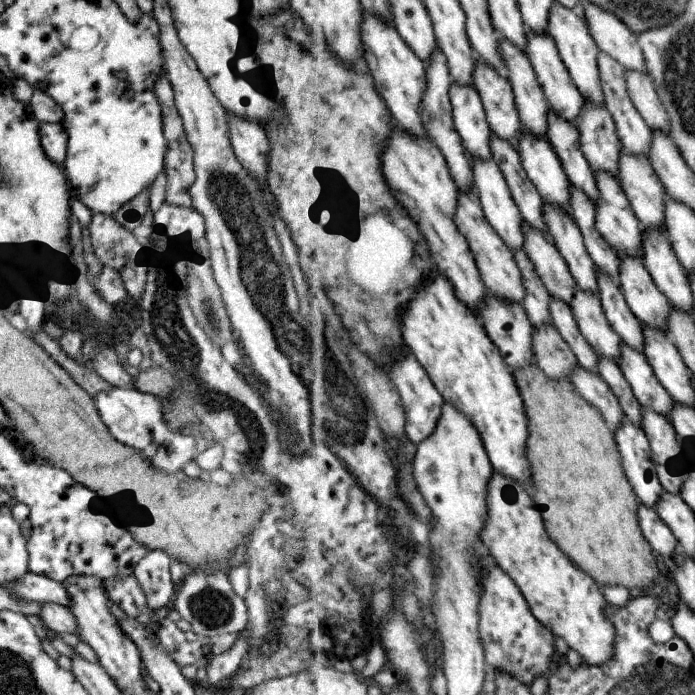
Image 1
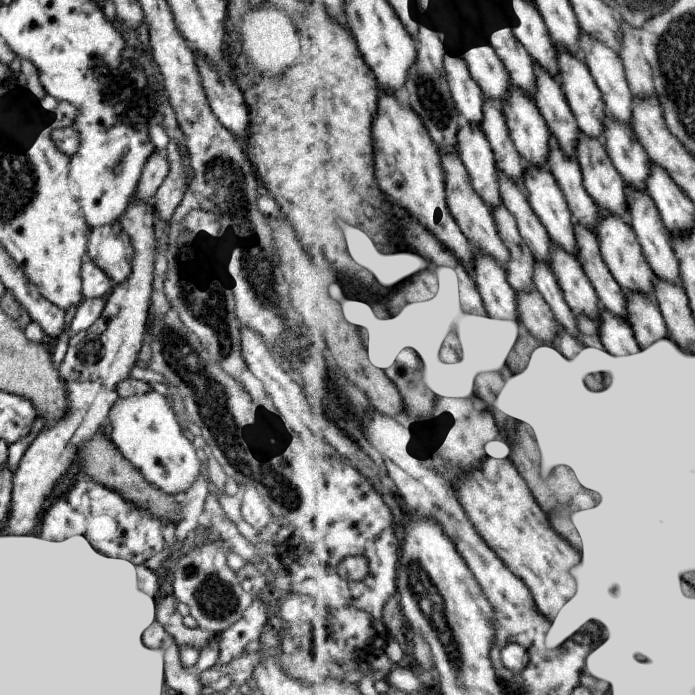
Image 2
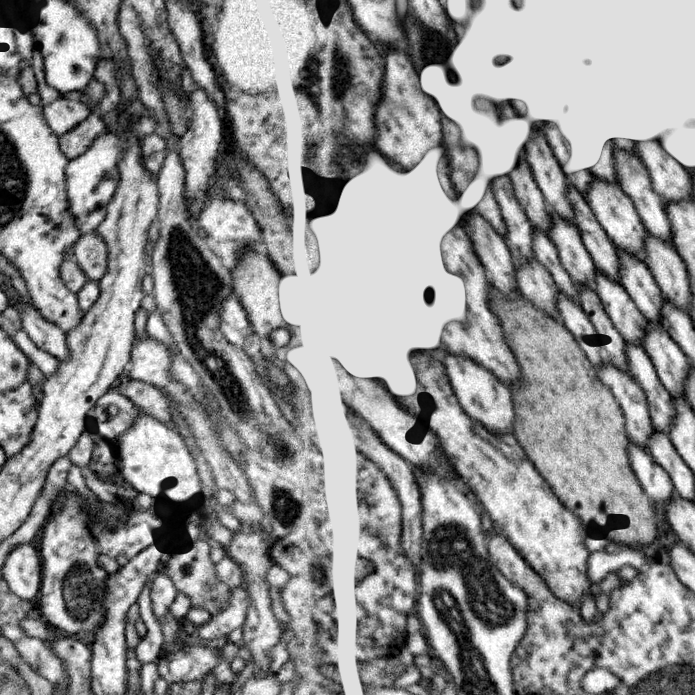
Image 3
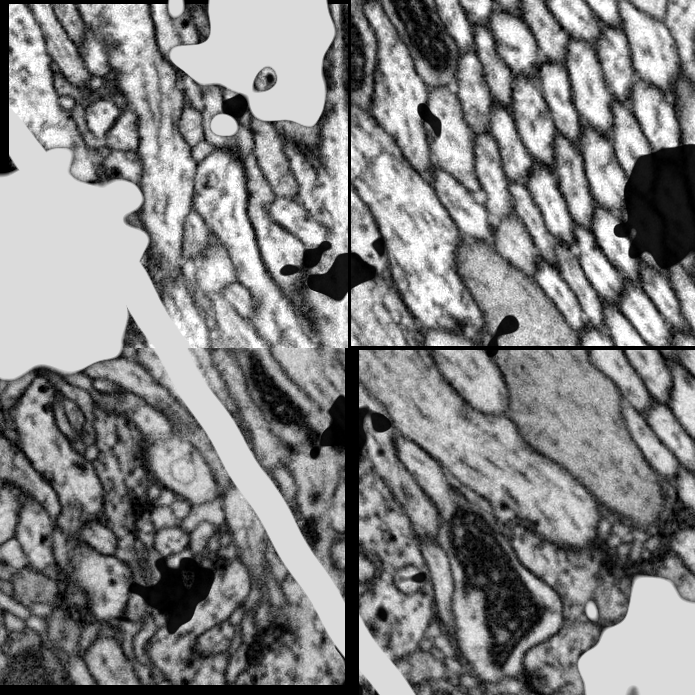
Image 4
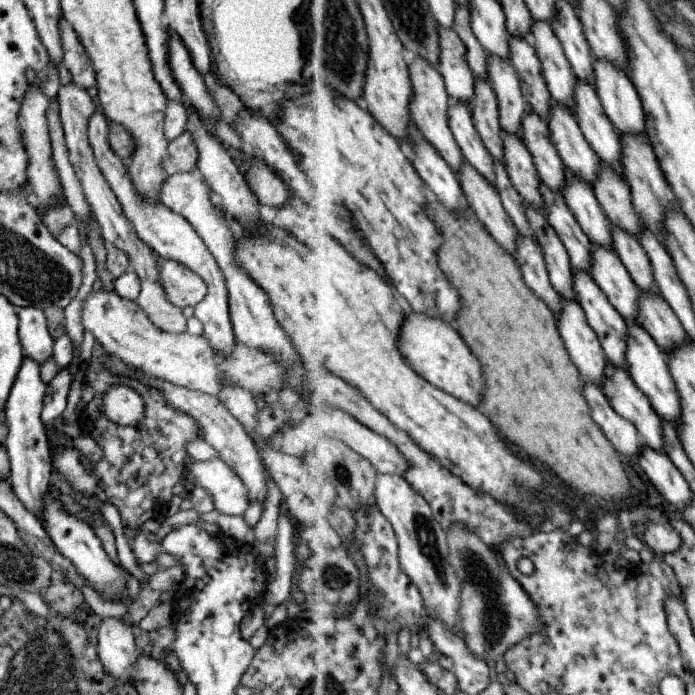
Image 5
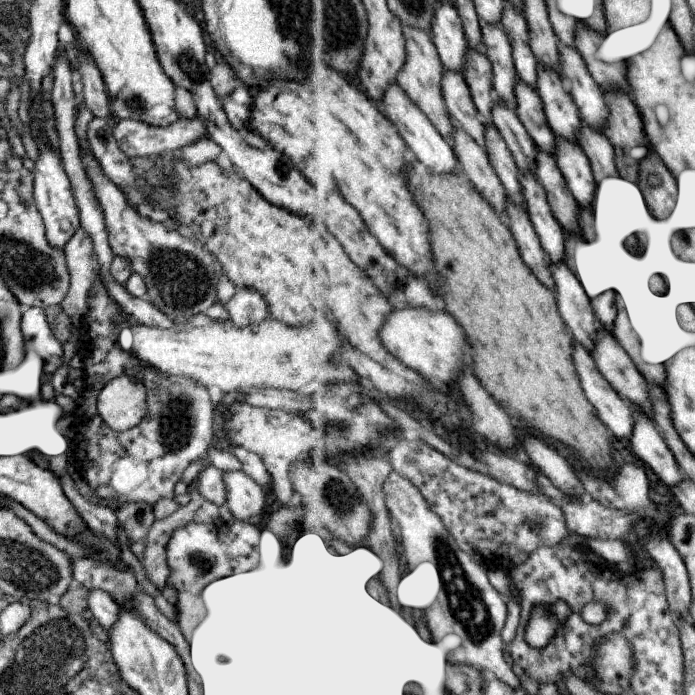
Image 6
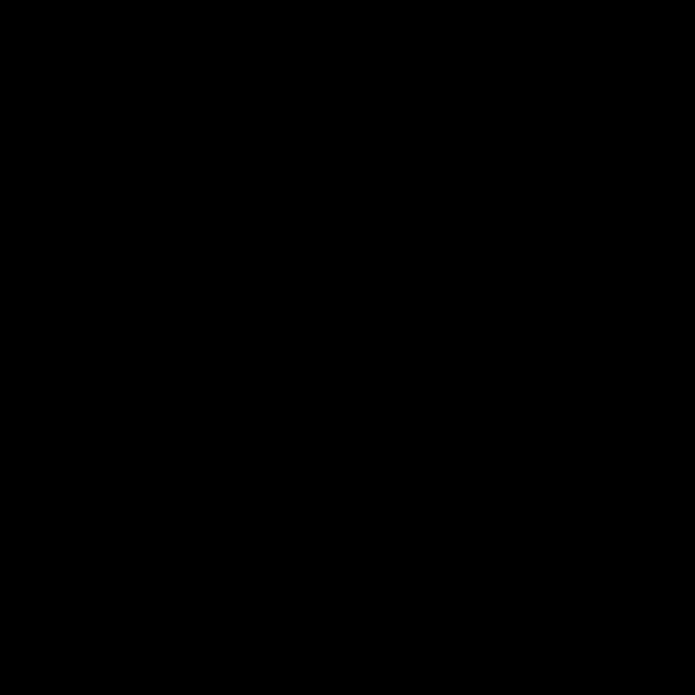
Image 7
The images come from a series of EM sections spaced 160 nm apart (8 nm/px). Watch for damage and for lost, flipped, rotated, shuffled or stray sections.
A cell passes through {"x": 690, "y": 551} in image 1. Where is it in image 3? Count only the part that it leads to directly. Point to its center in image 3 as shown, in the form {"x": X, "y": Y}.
{"x": 662, "y": 447}

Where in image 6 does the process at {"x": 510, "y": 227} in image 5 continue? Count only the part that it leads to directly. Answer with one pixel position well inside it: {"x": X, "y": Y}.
{"x": 476, "y": 165}

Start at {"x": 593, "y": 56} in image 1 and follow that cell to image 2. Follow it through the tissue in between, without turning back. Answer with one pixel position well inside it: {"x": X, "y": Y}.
{"x": 556, "y": 6}

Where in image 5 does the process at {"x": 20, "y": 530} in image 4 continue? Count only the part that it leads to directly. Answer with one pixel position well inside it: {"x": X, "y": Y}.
{"x": 27, "y": 446}

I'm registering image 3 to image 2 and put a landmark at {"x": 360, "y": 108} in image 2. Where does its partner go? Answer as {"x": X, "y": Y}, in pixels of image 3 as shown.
{"x": 372, "y": 106}

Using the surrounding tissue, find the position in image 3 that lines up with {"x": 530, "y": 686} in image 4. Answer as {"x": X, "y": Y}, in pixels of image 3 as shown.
{"x": 517, "y": 691}

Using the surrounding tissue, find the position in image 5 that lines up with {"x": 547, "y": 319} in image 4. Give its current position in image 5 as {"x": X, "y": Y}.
{"x": 537, "y": 326}

